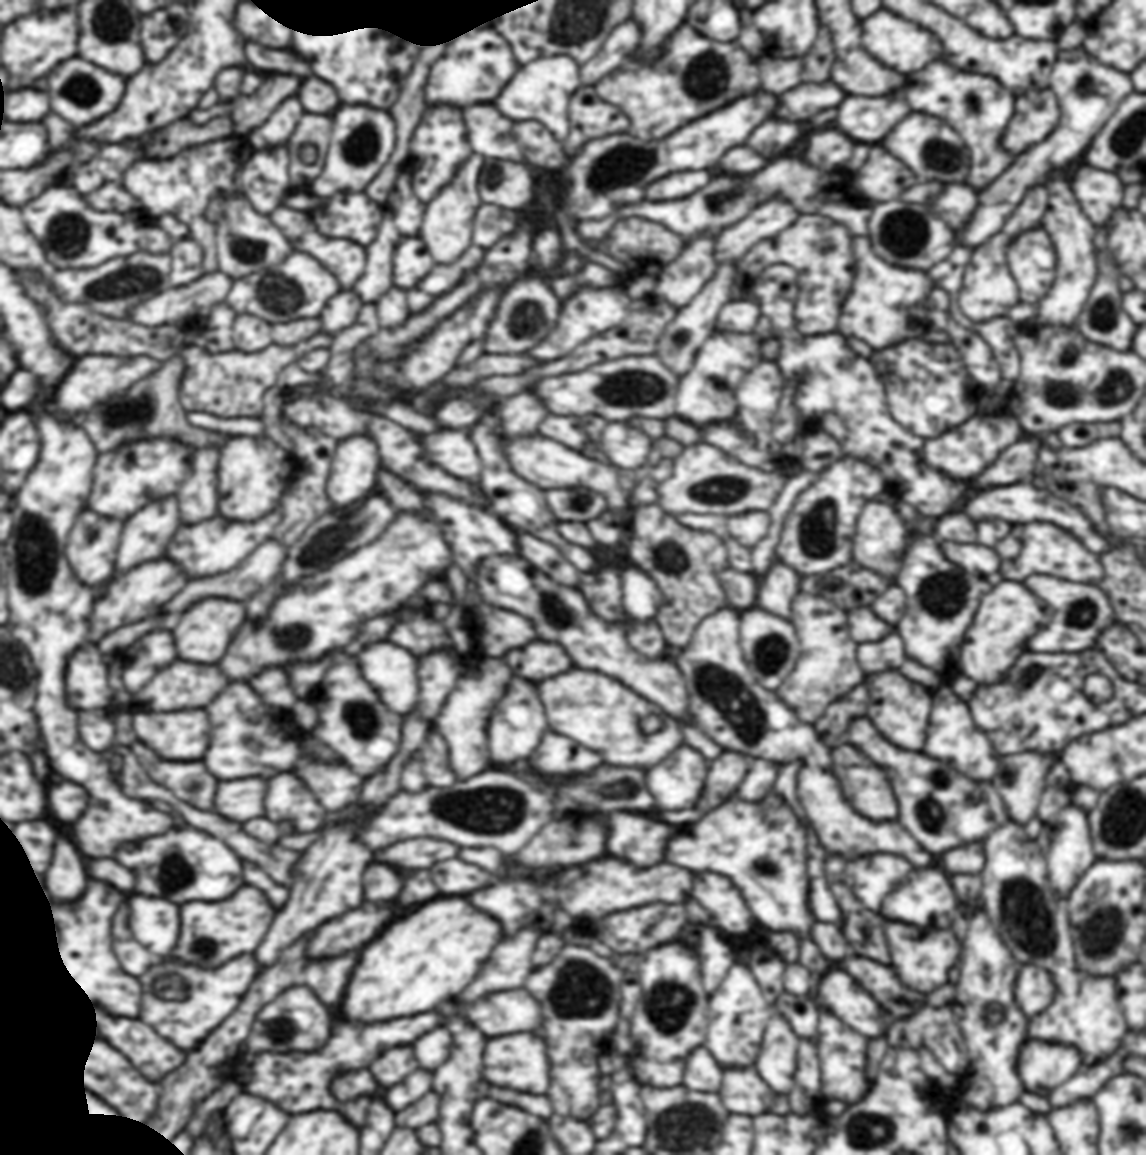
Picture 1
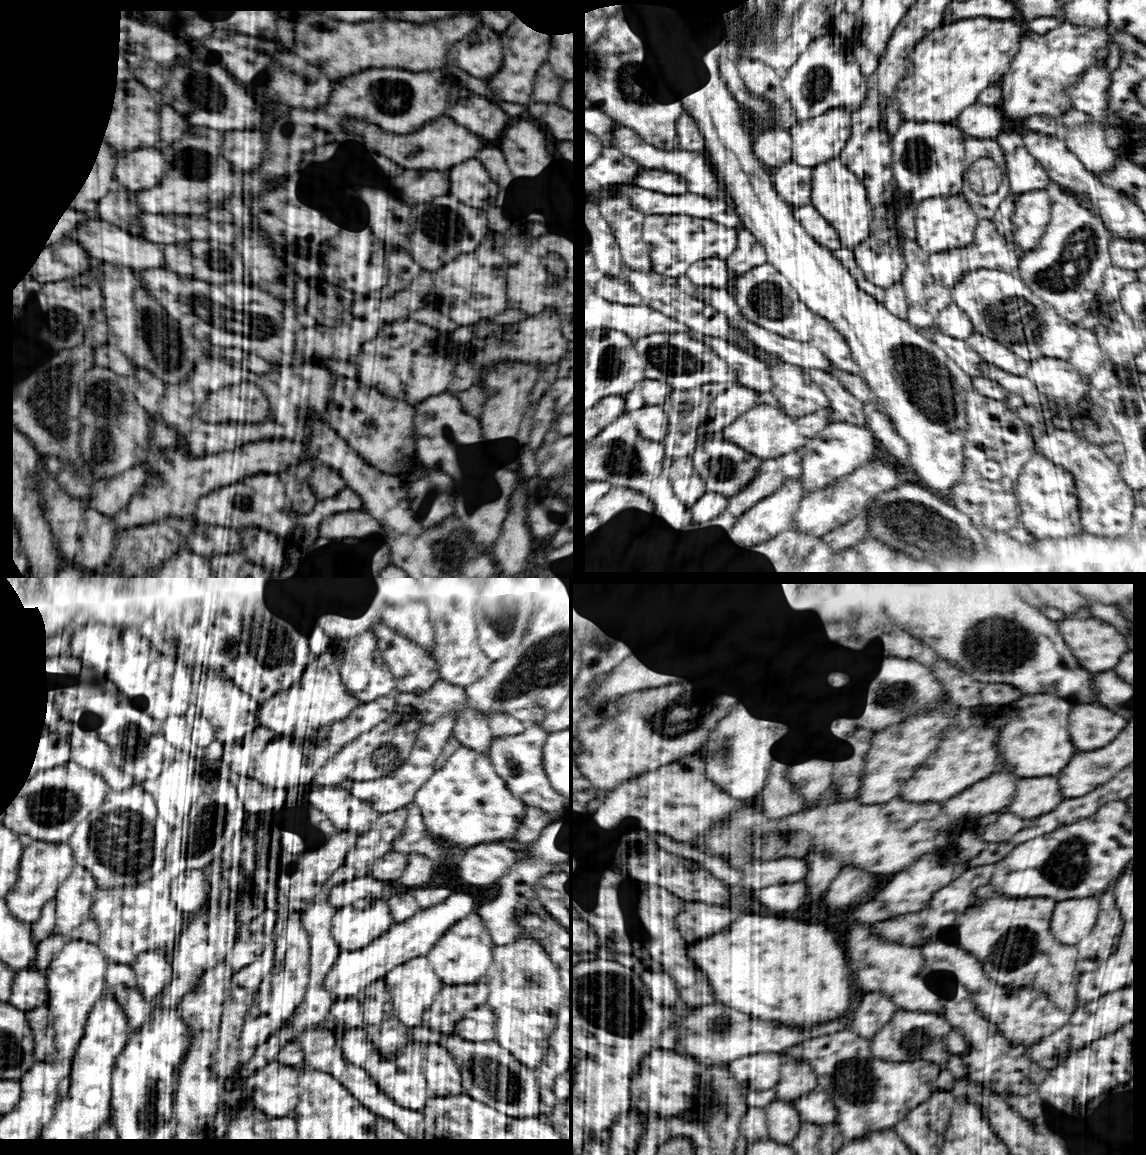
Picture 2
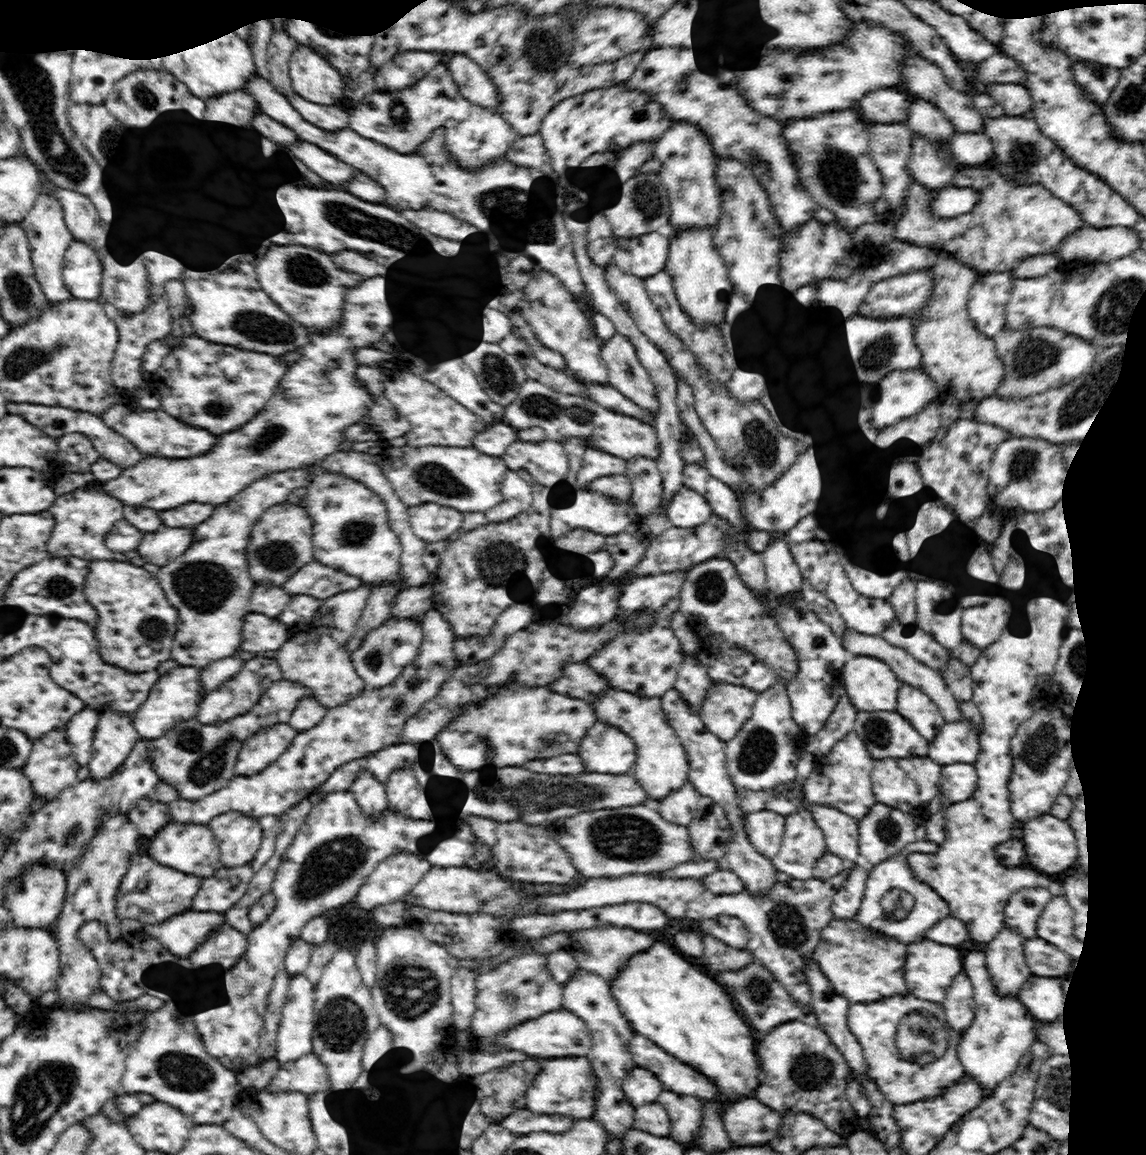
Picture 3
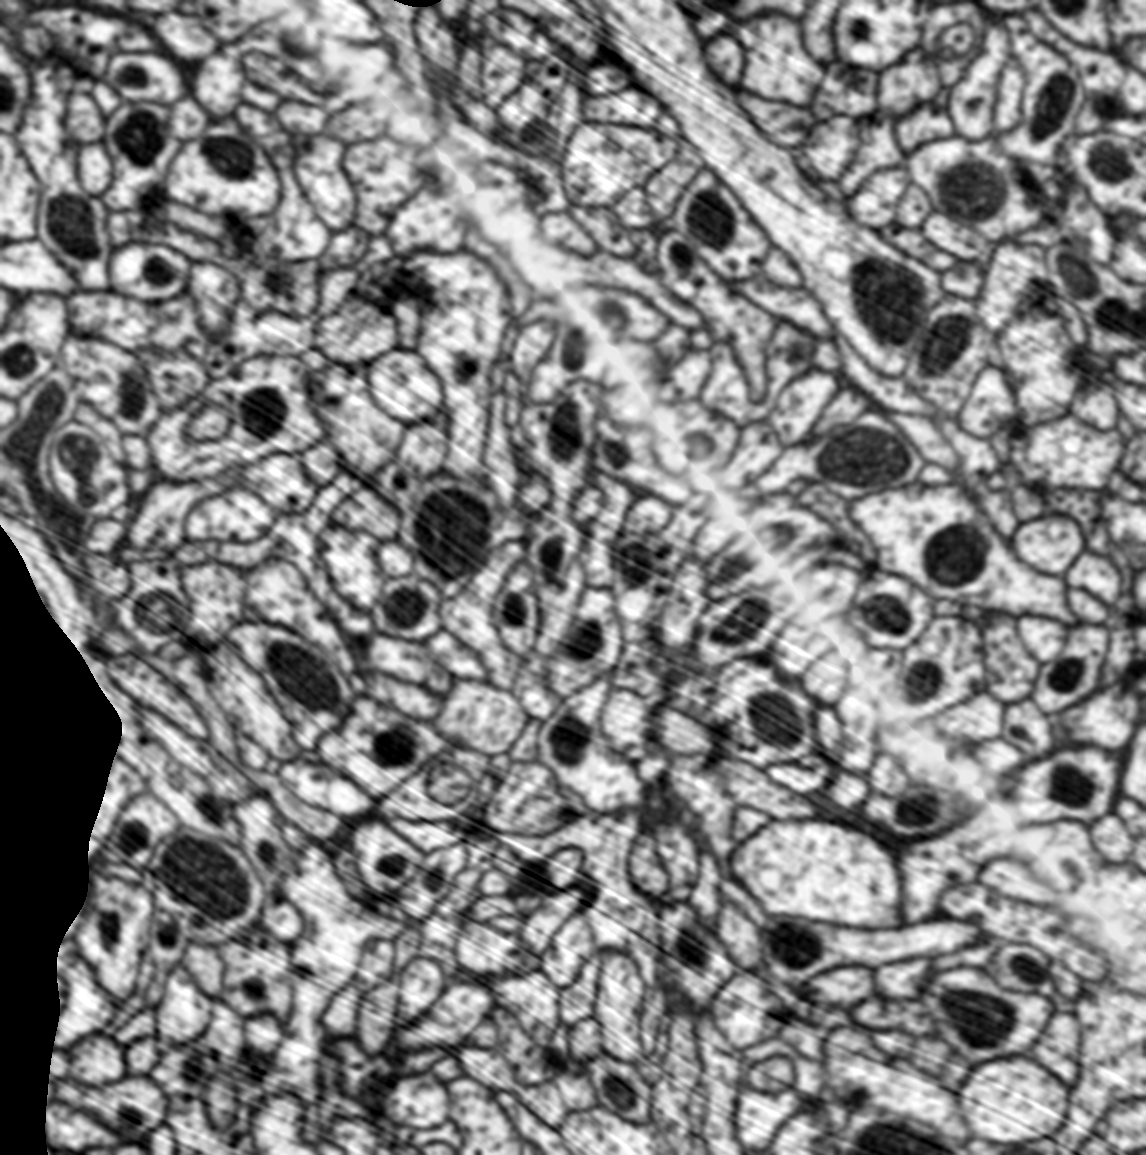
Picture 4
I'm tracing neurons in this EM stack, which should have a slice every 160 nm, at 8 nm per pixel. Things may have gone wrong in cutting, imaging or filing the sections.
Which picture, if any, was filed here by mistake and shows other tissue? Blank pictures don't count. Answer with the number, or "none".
none

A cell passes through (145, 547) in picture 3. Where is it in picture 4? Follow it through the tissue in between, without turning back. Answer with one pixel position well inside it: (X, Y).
(365, 510)

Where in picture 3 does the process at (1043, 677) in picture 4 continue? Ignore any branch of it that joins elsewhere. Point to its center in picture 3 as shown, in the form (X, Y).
(883, 834)

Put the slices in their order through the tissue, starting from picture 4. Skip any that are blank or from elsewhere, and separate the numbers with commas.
4, 2, 1, 3

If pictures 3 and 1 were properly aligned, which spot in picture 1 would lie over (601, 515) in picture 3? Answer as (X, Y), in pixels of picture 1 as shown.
(564, 482)

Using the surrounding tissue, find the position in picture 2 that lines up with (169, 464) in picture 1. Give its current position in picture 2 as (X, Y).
(1139, 503)

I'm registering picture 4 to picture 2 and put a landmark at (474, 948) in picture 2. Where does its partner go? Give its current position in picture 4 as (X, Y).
(574, 955)

